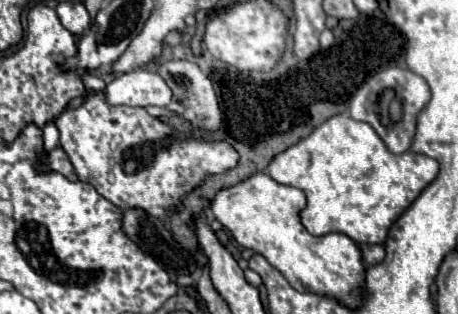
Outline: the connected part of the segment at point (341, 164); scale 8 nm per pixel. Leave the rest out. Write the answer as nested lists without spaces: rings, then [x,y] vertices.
[[[335,115],[335,117],[331,117],[331,119],[327,119],[325,123],[321,123],[309,137],[305,137],[305,139],[301,139],[299,143],[295,143],[293,147],[289,147],[287,151],[283,151],[281,155],[277,155],[271,163],[269,163],[269,167],[267,167],[267,173],[275,179],[275,181],[279,181],[281,185],[291,185],[291,187],[297,187],[297,189],[301,189],[305,195],[307,195],[307,207],[301,211],[301,221],[303,221],[303,225],[305,225],[305,229],[311,233],[311,235],[327,235],[327,233],[345,233],[347,237],[351,237],[353,241],[357,241],[357,243],[385,243],[385,237],[387,237],[387,233],[389,233],[389,227],[401,217],[401,213],[419,197],[419,193],[437,177],[437,173],[439,173],[439,163],[435,161],[435,159],[431,159],[431,157],[427,157],[427,155],[421,155],[421,153],[413,153],[413,151],[405,151],[405,153],[399,153],[399,155],[395,155],[395,153],[391,153],[387,147],[385,147],[385,143],[379,139],[379,135],[373,131],[373,127],[371,125],[367,125],[367,123],[363,123],[363,121],[355,121],[355,119],[351,119],[351,117],[345,117],[345,115]]]

